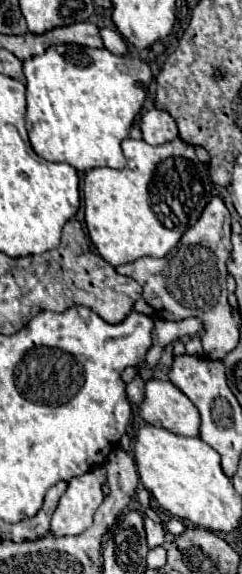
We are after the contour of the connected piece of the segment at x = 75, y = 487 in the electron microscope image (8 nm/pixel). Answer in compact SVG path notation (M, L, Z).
M105 466L69 480L65 494L51 520L51 532L57 536L77 536L93 524L93 514L103 502L101 486L107 482Z

